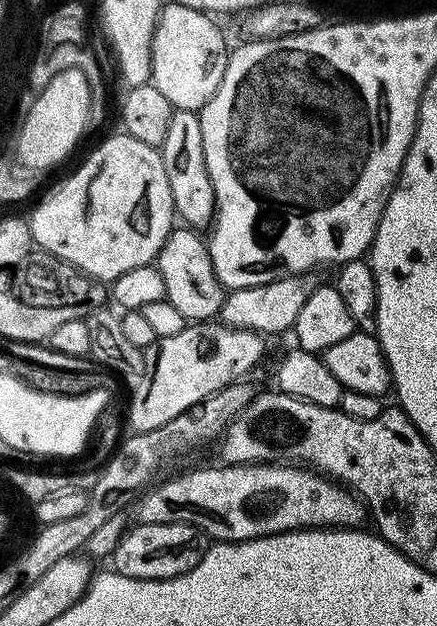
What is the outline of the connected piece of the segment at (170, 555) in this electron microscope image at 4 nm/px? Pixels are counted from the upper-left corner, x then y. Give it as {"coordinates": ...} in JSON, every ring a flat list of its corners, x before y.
{"coordinates":[[140,522,132,525,109,557,110,569,133,580,169,580,200,565,207,554,209,539,202,530,189,524,170,522]]}

